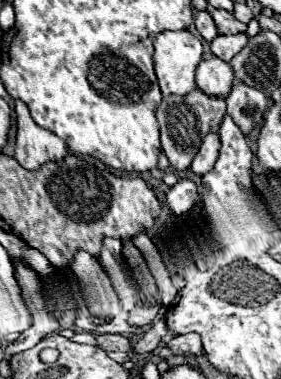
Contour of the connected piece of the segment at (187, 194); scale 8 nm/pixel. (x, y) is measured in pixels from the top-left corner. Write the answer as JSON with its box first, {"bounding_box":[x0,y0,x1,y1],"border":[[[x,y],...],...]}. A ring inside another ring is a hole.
{"bounding_box":[167,180,199,216],"border":[[[179,180],[169,192],[167,192],[167,204],[171,206],[171,210],[181,216],[183,212],[189,212],[193,208],[193,204],[197,202],[199,194],[197,194],[197,186],[191,180]]]}

